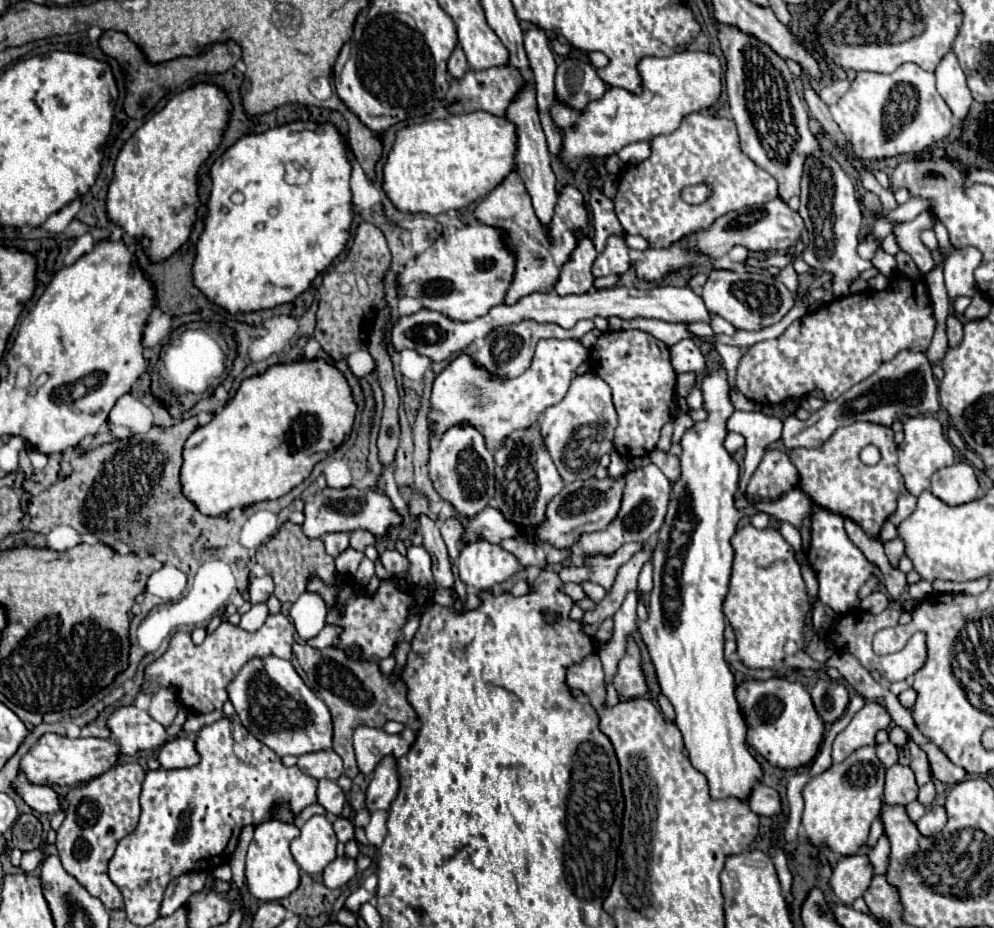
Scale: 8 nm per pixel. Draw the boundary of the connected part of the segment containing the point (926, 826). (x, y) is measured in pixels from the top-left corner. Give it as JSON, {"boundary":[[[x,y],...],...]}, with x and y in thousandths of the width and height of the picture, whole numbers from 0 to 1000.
{"boundary":[[[936,867],[930,880],[924,885],[924,893],[928,900],[942,900],[952,889],[952,872],[950,867]]]}

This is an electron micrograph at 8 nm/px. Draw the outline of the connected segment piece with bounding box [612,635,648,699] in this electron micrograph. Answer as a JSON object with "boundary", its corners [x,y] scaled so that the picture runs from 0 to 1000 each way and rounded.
{"boundary":[[[632,686],[632,697],[630,706],[622,712],[622,725],[618,727],[618,740],[622,749],[628,753],[638,753],[646,751],[652,745],[650,736],[650,725],[646,721],[646,708],[644,708],[644,697],[638,691],[638,686]]]}

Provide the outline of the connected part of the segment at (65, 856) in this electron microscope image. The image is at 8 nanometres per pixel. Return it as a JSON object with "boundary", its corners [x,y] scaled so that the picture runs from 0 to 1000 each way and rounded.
{"boundary":[[[121,822],[113,827],[111,831],[95,837],[91,844],[82,848],[74,848],[66,857],[66,883],[58,893],[56,913],[58,923],[64,932],[64,936],[78,947],[82,956],[95,967],[99,967],[107,980],[123,980],[123,962],[109,945],[109,928],[115,921],[115,915],[119,906],[127,900],[131,900],[141,880],[141,848],[145,842],[147,831],[139,822]]]}

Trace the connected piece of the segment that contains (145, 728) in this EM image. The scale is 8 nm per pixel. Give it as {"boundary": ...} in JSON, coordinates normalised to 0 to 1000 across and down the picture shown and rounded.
{"boundary":[[[137,760],[119,762],[107,775],[107,781],[113,798],[121,805],[121,814],[133,816],[139,809],[157,807],[169,798],[167,786]]]}

